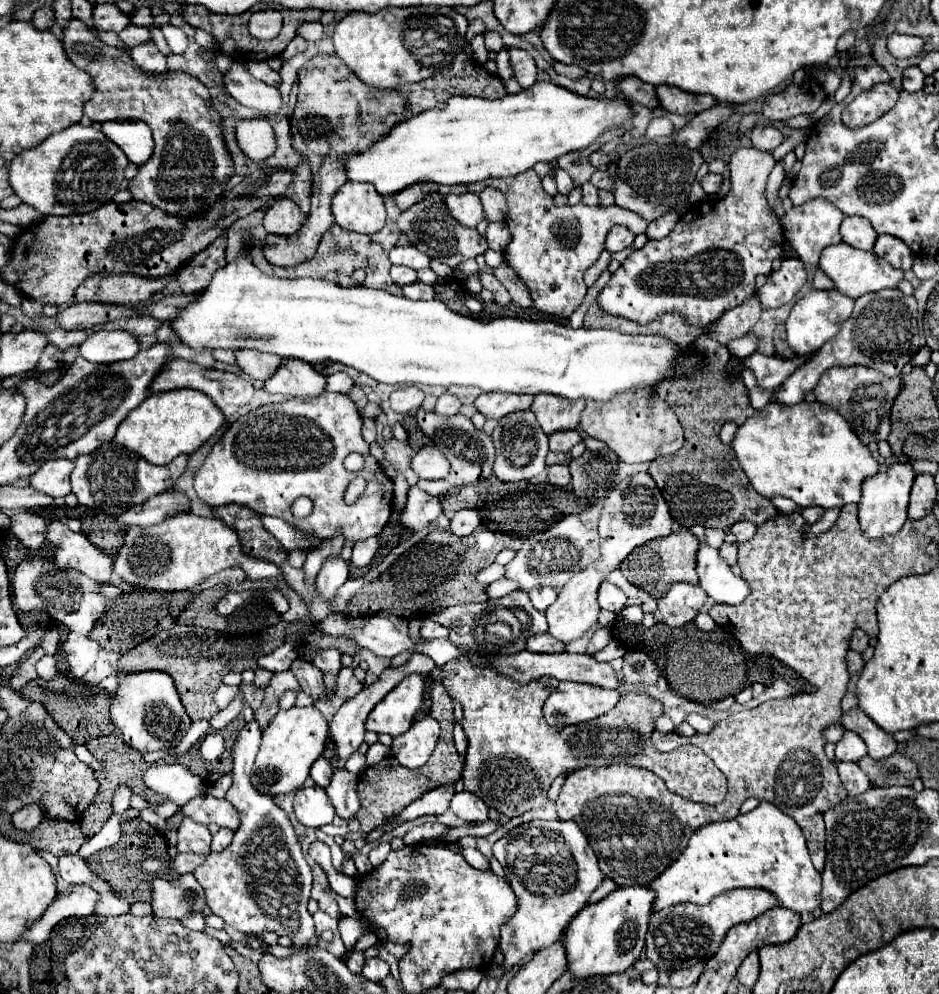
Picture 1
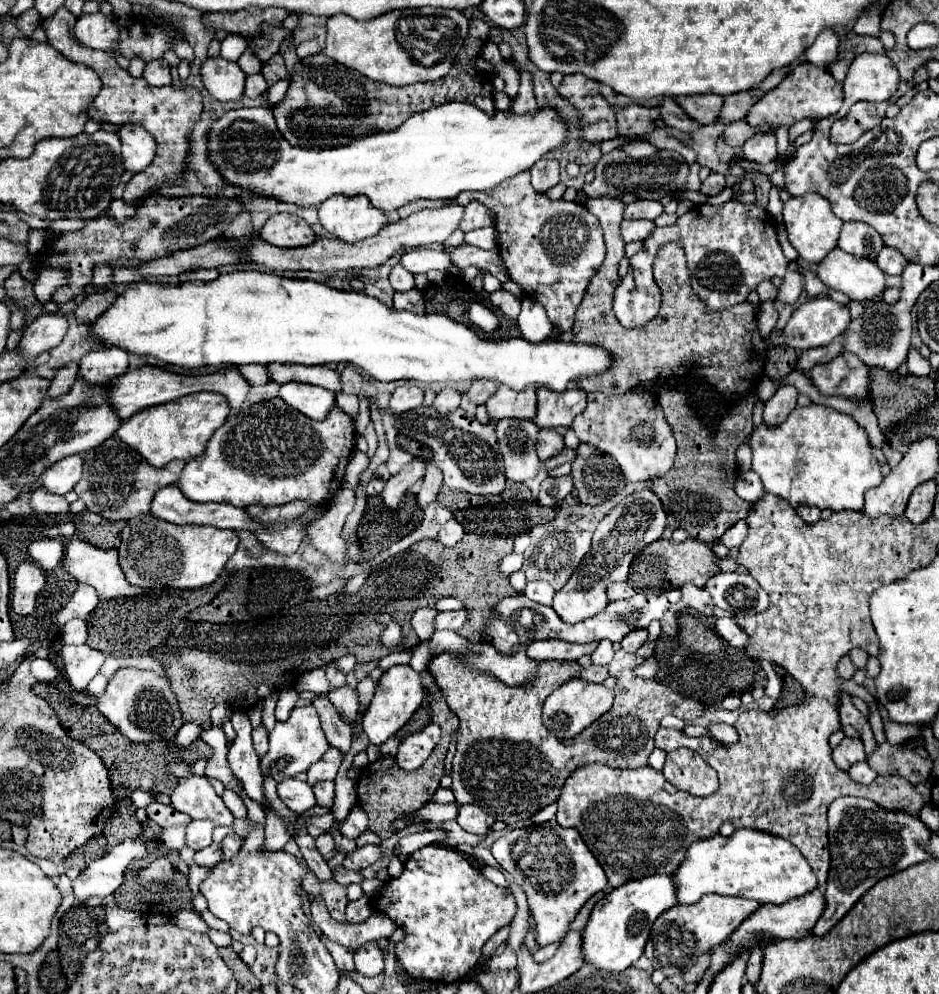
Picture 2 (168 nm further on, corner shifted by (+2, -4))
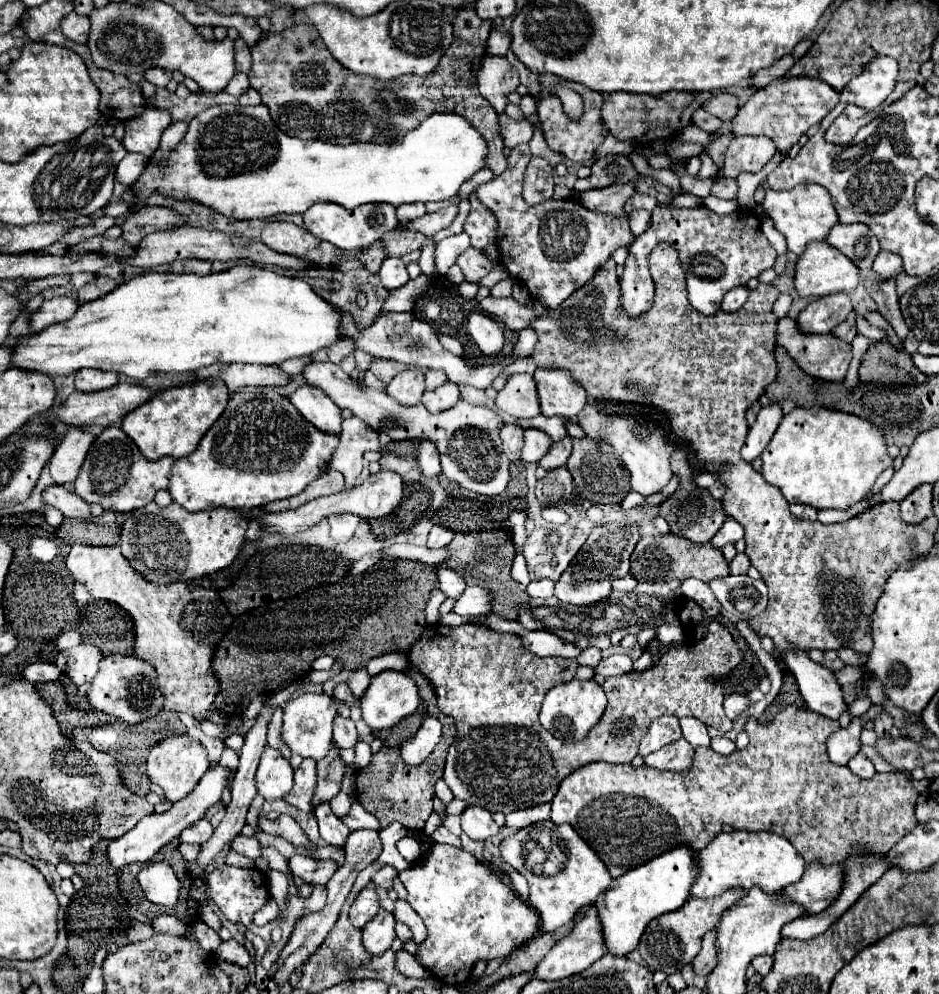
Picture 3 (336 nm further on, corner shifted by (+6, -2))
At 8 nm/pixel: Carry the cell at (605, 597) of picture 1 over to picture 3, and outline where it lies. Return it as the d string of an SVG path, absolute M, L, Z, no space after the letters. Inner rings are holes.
M625 576L625 578L617 578L613 580L613 590L621 590L621 592L631 592L637 586L637 580L633 576Z

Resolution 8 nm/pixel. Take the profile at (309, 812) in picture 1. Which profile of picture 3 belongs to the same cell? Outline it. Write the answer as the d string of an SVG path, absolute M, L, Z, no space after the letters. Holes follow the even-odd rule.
M265 746L259 768L255 772L255 786L265 800L283 798L293 786L293 768L277 750Z

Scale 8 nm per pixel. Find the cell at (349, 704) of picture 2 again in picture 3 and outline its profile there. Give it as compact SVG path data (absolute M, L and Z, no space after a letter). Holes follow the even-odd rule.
M337 716L333 722L333 742L339 748L355 748L357 740L359 740L359 736L357 736L353 720Z

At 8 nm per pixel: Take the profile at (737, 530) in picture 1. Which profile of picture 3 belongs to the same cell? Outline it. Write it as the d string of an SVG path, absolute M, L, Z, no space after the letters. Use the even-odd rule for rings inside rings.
M727 518L725 524L721 526L721 530L713 536L711 544L713 544L715 548L723 548L725 544L735 544L737 540L743 538L743 532L745 532L745 530L743 530L743 526L741 526L737 520Z

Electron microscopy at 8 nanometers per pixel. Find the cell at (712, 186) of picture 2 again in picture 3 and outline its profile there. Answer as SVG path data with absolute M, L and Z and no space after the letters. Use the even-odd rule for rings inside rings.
M717 176L715 178L715 184L713 184L713 190L711 194L717 196L717 198L725 198L725 200L735 200L737 198L737 182L731 180L731 178L725 178L725 176Z

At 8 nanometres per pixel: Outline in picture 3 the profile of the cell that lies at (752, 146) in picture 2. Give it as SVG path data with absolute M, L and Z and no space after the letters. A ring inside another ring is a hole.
M735 136L725 152L721 174L737 178L741 172L759 172L773 156L775 144L763 136Z

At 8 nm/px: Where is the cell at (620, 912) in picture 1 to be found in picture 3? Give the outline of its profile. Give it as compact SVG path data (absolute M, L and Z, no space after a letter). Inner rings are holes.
M675 846L675 850L667 850L661 858L653 858L647 866L637 866L623 874L623 878L615 878L599 898L597 910L603 924L603 938L611 954L627 956L639 944L639 938L647 924L661 914L679 910L691 898L691 886L697 880L697 852L689 846Z

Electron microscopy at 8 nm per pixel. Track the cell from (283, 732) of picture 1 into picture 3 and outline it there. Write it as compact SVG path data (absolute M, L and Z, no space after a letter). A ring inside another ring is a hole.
M301 694L285 704L283 718L283 740L293 754L301 758L325 758L327 750L333 744L333 718L337 716L337 700L327 694Z

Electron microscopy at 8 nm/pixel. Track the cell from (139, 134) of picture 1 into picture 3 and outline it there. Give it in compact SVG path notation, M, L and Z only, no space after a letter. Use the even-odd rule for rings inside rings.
M167 108L145 110L139 118L129 118L125 122L123 146L129 152L137 152L149 158L159 148L159 138L171 122L173 118Z

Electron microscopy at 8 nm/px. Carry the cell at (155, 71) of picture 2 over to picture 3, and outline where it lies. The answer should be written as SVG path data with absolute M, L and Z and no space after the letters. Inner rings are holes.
M151 68L145 72L145 80L149 80L151 84L155 84L157 88L165 88L167 82L171 80L171 72L163 70L163 68Z

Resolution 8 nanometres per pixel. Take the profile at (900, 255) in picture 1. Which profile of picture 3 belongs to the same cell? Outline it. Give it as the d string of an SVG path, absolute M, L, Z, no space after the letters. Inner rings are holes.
M883 252L875 258L873 262L873 270L877 272L877 276L881 280L889 280L889 278L895 278L897 274L903 272L903 266L901 266L901 258L895 256L893 252Z

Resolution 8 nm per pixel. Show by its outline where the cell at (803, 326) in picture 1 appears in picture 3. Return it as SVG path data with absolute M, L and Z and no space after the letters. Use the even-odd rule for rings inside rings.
M845 292L821 296L799 314L797 324L805 334L827 334L831 328L841 324L851 314L851 310L853 306Z

